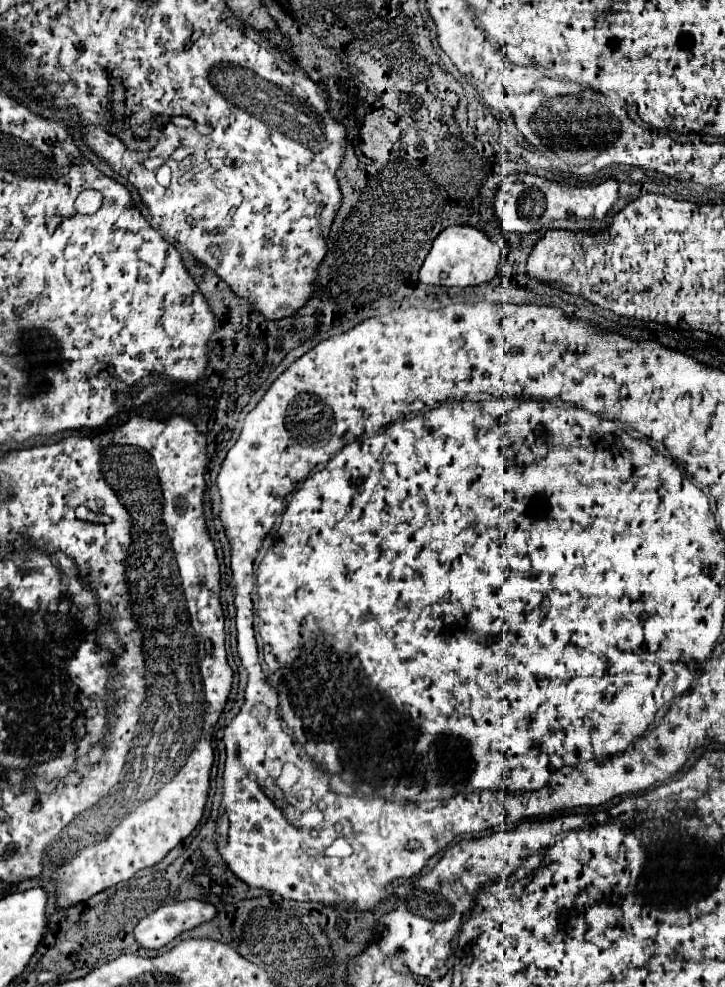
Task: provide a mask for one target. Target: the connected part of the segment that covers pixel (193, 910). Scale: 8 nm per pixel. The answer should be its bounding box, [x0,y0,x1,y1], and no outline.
[134,899,218,949]

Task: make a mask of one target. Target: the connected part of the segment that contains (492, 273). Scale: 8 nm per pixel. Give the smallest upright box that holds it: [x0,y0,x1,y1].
[420,225,500,287]

